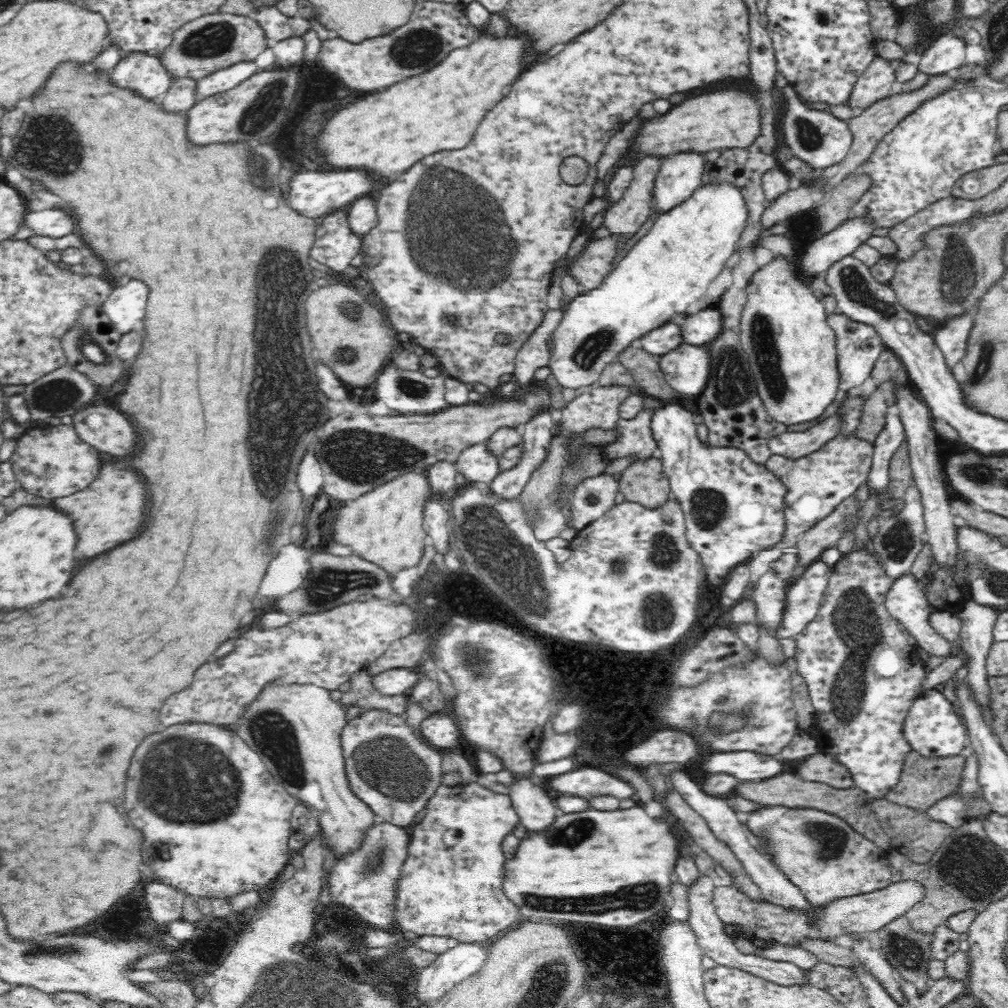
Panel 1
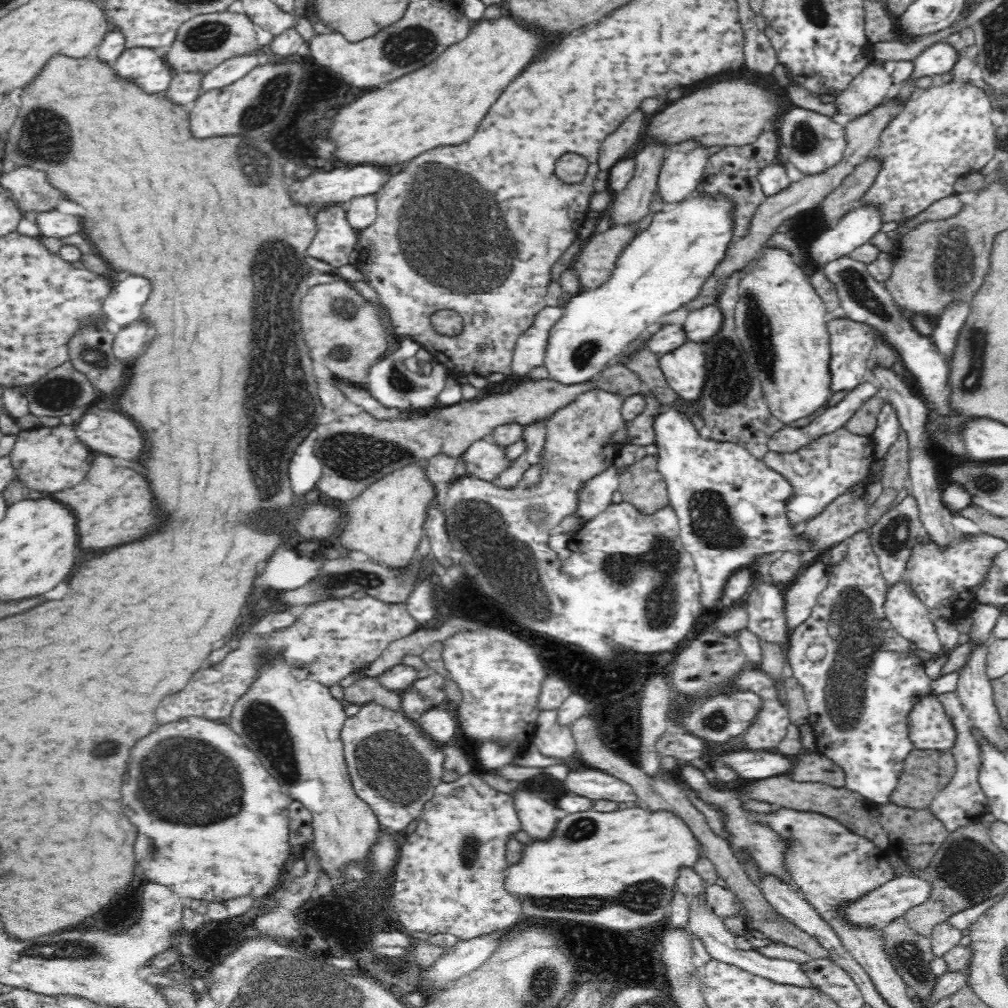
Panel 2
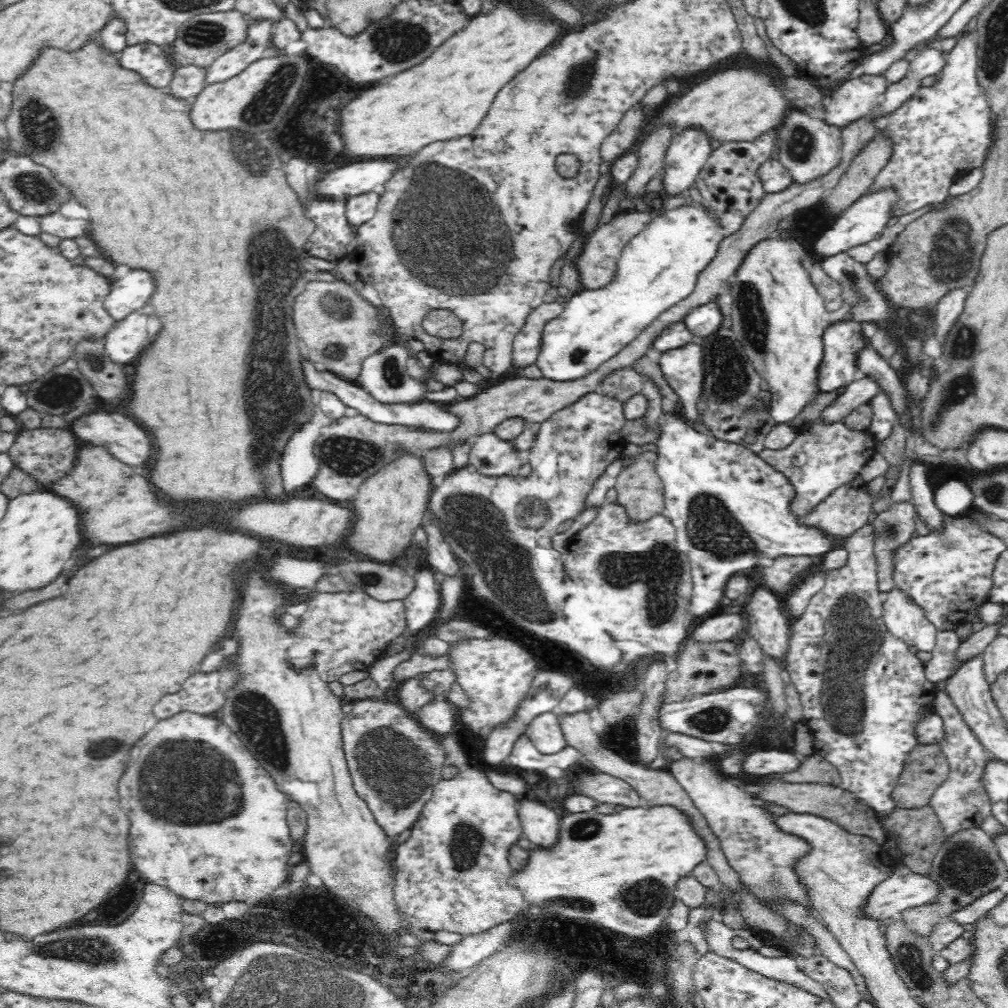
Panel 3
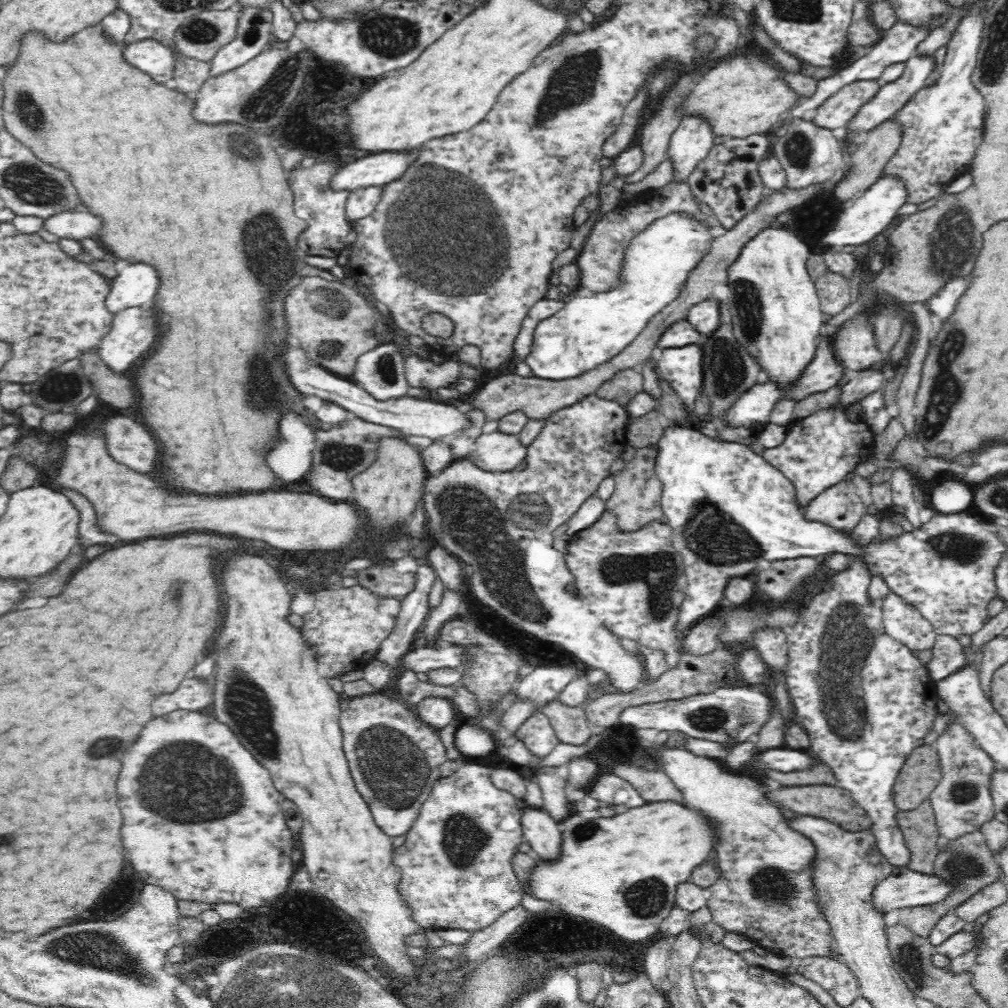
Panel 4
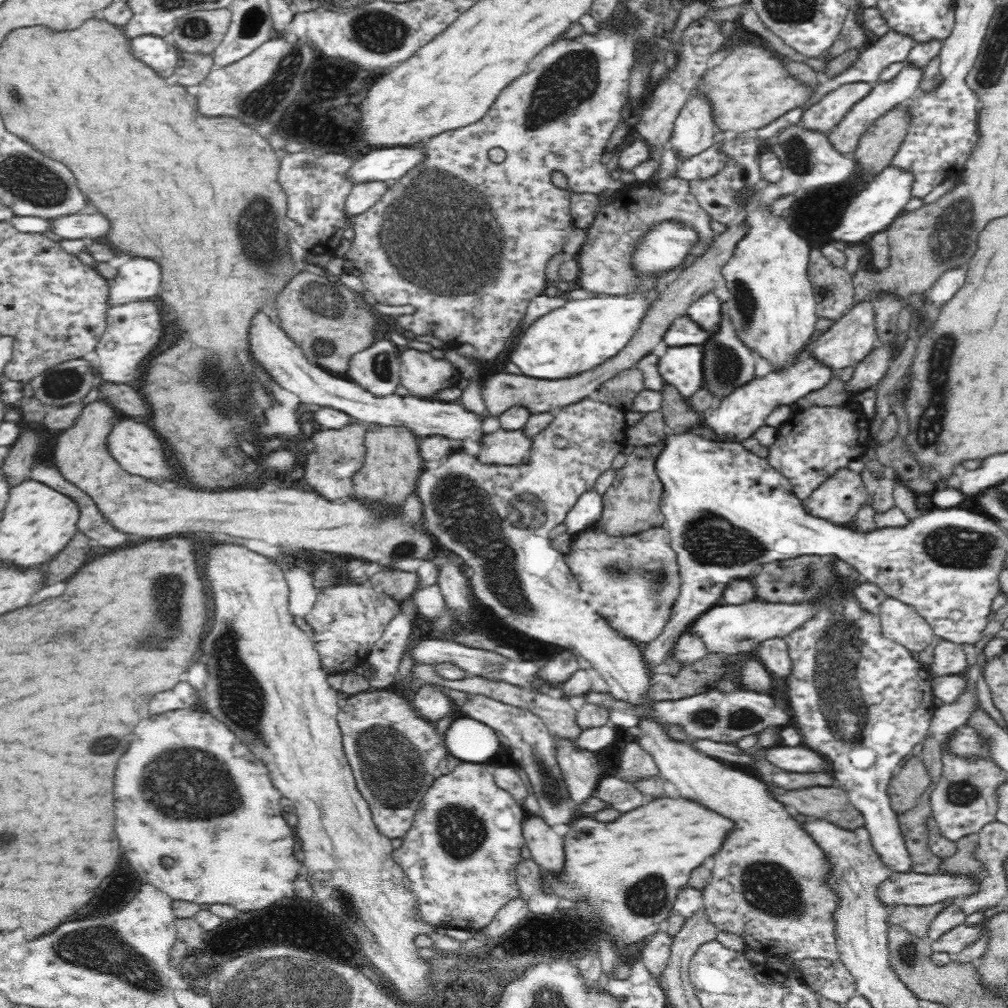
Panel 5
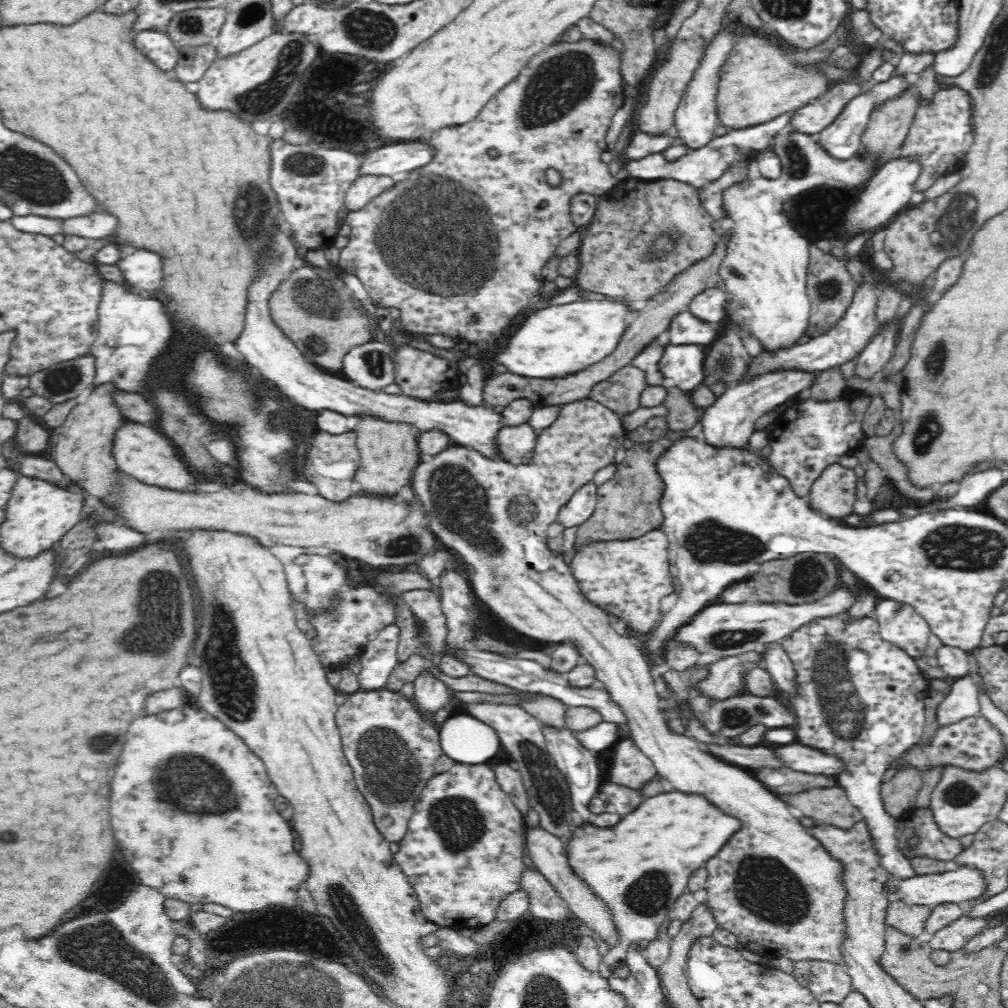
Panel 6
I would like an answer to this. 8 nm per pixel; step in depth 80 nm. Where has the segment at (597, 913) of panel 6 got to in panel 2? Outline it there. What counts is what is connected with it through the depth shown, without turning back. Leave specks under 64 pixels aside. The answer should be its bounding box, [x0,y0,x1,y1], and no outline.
[512,784,558,840]

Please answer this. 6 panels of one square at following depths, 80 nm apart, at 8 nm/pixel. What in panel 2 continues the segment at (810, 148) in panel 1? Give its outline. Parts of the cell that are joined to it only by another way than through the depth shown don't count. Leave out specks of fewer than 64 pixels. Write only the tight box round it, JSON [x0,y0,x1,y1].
[778,106,846,175]

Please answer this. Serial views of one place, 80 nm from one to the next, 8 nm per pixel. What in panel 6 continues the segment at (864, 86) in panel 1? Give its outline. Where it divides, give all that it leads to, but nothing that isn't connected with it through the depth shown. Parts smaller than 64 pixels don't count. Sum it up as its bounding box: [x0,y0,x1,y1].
[792,82,864,136]

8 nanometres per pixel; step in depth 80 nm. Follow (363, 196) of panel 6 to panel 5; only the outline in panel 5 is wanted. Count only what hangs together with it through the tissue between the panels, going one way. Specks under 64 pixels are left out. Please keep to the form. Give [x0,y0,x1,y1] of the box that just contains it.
[345,182,389,217]

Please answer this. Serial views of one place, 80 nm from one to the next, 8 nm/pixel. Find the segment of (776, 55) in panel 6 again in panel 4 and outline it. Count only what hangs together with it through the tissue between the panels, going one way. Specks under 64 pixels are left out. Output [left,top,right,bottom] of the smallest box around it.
[678,54,798,138]

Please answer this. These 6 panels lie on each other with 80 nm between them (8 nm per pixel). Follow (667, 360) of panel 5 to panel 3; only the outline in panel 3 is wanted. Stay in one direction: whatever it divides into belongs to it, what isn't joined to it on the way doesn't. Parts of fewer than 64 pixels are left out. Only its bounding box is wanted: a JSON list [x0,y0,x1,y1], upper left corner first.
[658,343,704,423]

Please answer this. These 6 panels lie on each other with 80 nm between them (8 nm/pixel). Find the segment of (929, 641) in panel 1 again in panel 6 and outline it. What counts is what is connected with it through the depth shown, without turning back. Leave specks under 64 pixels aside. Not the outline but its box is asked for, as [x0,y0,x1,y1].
[875,598,930,658]

